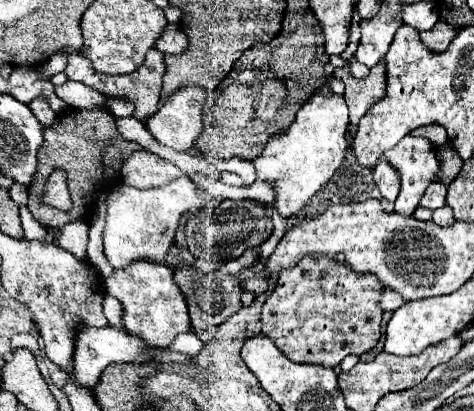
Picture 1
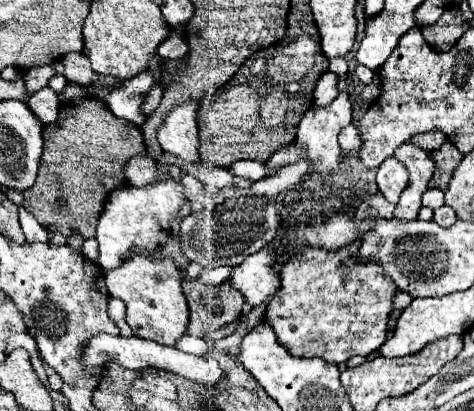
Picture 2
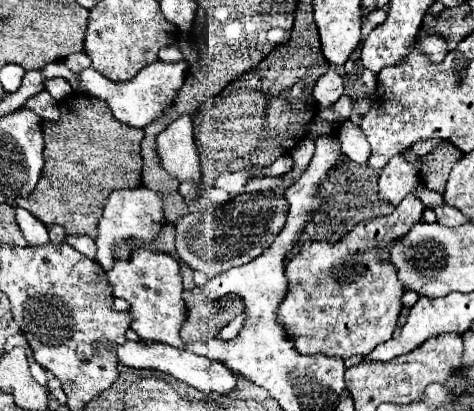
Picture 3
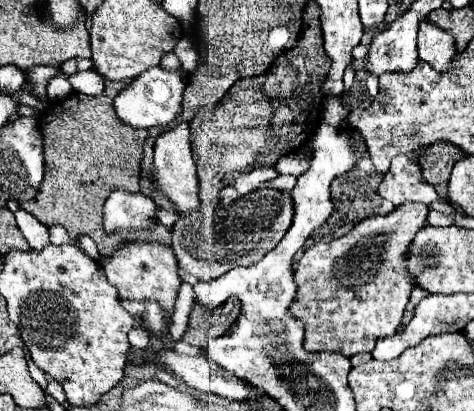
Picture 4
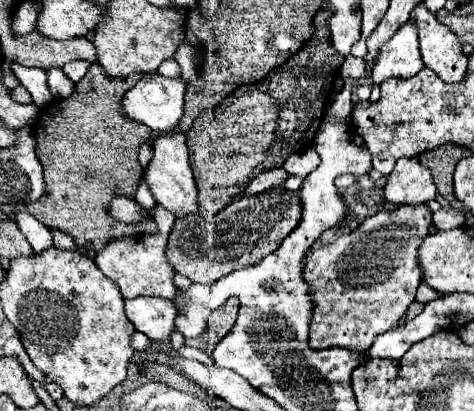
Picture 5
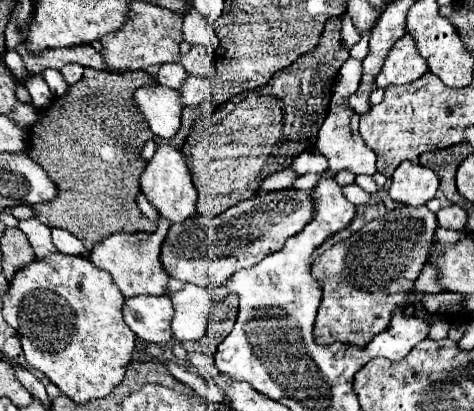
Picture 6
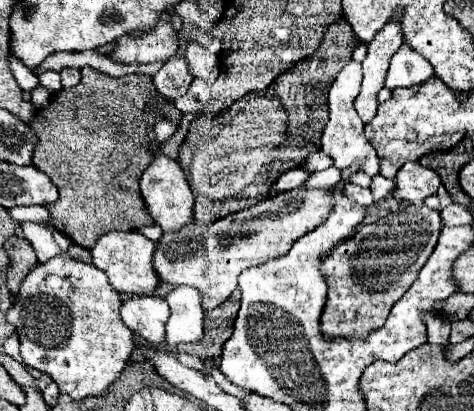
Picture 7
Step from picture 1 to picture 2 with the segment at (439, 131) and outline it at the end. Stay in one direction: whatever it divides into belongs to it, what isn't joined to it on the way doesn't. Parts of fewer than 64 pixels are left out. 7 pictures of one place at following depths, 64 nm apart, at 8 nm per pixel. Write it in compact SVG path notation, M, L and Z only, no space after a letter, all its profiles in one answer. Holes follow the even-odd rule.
M432 130L432 132L424 132L424 134L416 134L416 136L412 138L412 142L420 144L424 150L432 152L432 150L440 148L440 146L446 142L446 136L444 136L444 132Z

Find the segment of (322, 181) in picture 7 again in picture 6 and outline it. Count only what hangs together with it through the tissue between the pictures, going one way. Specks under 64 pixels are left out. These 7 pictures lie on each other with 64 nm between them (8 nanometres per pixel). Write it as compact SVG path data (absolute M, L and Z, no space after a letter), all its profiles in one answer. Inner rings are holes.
M306 174L306 176L298 176L292 184L292 188L298 188L298 190L310 190L312 184L316 184L318 180L318 174Z

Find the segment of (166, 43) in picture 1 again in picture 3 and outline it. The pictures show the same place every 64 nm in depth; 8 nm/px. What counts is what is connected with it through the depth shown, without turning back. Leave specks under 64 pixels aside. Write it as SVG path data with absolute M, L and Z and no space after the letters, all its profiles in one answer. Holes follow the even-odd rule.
M172 44L172 46L166 46L166 48L160 48L160 60L162 62L180 62L184 58L182 50L178 44Z

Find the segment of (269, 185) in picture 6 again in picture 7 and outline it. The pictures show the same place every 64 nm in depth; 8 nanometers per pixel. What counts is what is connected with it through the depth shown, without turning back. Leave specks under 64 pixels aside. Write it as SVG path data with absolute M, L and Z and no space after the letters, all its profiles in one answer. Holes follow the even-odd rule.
M300 168L286 170L286 172L280 174L280 178L272 184L272 194L276 194L276 192L286 192L286 190L292 190L292 188L298 188L306 178L308 178L308 172L304 172L304 170L300 170Z

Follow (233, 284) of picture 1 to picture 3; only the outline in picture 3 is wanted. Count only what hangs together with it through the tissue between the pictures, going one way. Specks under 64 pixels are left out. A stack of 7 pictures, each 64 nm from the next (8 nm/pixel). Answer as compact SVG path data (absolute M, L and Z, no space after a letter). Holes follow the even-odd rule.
M197 286L192 290L184 290L182 297L187 307L186 322L180 332L184 342L204 342L214 338L220 332L220 328L224 328L244 310L240 296L230 294L216 302L209 302Z

